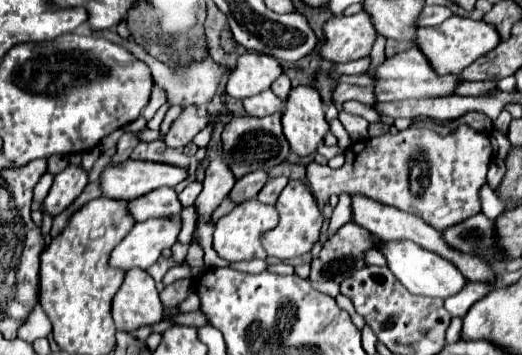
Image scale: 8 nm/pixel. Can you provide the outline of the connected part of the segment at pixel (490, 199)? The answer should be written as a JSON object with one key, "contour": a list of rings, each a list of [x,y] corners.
{"contour":[[[489,184],[483,185],[480,191],[482,212],[490,219],[496,219],[504,210],[504,202],[497,198]]]}

